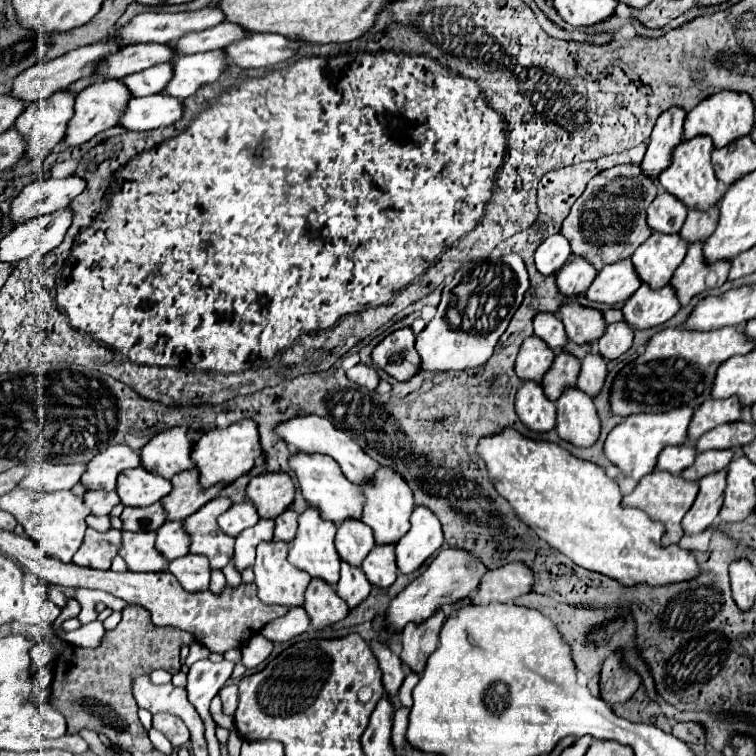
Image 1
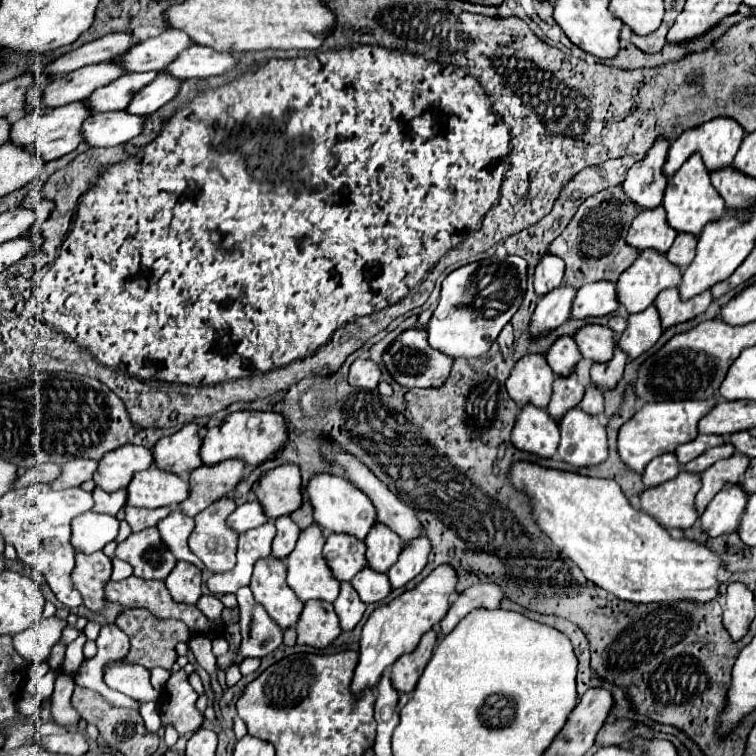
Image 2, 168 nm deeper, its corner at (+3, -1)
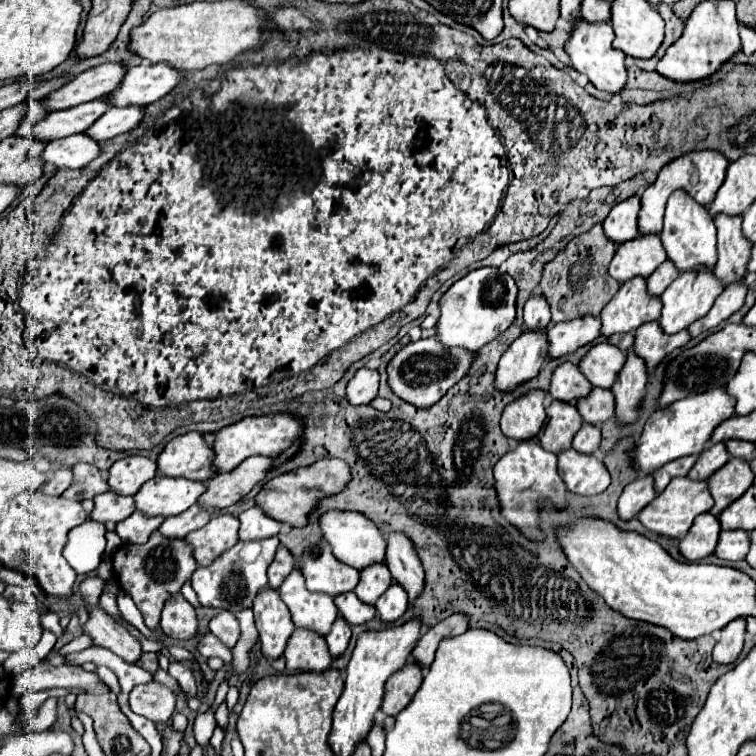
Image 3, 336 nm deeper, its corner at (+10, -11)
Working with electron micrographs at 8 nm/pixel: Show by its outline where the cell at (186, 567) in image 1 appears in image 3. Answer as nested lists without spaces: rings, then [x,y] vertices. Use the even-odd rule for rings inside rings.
[[[176,593],[166,601],[160,625],[162,631],[174,639],[190,639],[196,635],[196,613],[182,593]]]

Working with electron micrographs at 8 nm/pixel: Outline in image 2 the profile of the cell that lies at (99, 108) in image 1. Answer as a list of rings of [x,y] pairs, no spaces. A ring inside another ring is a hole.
[[[77,101],[73,105],[65,105],[65,107],[59,107],[59,109],[45,111],[43,115],[40,115],[37,111],[26,114],[19,121],[15,121],[11,125],[9,141],[13,145],[19,145],[23,149],[29,149],[29,153],[35,153],[35,155],[43,157],[45,163],[47,161],[53,161],[53,159],[59,159],[59,157],[63,157],[67,153],[71,153],[81,143],[79,129],[81,129],[83,121],[91,115],[89,109],[83,103],[85,101]]]

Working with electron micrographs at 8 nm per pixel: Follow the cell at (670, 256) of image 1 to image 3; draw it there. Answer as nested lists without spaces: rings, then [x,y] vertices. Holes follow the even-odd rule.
[[[632,277],[602,309],[600,333],[610,337],[614,333],[628,333],[646,321],[660,317],[662,299],[648,293],[644,277]]]

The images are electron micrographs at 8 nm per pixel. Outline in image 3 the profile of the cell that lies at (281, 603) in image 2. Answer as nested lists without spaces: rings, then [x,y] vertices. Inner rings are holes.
[[[272,587],[262,589],[254,599],[254,617],[260,631],[260,647],[268,659],[276,659],[284,653],[284,647],[294,631],[290,611]]]

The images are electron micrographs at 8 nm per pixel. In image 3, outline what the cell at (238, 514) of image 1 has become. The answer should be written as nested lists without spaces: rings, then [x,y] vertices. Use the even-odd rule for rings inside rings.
[[[252,507],[244,513],[240,513],[240,539],[242,541],[250,541],[250,539],[264,539],[264,537],[274,537],[278,535],[282,523],[270,519],[268,515],[264,515],[264,511],[260,511],[260,507]]]

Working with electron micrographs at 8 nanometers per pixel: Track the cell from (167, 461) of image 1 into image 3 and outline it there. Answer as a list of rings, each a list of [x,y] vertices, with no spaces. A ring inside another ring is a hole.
[[[192,431],[174,437],[158,455],[158,473],[166,477],[184,477],[204,481],[214,475],[212,449],[204,443],[202,435]]]

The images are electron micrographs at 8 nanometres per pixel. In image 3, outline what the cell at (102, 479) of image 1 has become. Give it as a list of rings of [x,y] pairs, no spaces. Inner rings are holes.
[[[128,455],[116,461],[108,471],[108,485],[118,495],[134,495],[142,483],[156,475],[156,461],[144,455]]]

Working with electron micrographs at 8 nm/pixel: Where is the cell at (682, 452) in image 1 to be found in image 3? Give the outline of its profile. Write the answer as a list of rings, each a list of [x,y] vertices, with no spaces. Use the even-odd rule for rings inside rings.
[[[644,475],[634,479],[630,485],[624,487],[620,499],[618,499],[618,513],[622,519],[636,517],[652,499],[656,497],[654,479],[652,475]]]

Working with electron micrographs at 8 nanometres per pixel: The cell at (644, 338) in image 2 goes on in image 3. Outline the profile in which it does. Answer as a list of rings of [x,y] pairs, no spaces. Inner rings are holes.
[[[630,349],[626,353],[626,363],[612,385],[612,393],[616,397],[616,415],[622,423],[632,423],[638,419],[638,405],[644,397],[646,379],[648,371],[644,359],[634,355],[634,351]]]

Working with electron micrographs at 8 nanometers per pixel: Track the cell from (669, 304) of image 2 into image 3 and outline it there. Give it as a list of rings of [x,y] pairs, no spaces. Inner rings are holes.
[[[648,321],[636,329],[634,351],[636,351],[636,355],[640,355],[646,361],[648,371],[652,371],[666,353],[670,353],[676,347],[686,345],[688,341],[690,341],[688,329],[678,331],[676,335],[668,335],[668,333],[664,335],[658,321]]]

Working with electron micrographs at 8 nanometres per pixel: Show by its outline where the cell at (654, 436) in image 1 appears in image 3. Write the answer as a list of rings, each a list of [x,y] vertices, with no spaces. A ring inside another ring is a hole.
[[[712,389],[704,395],[692,395],[688,399],[680,399],[672,403],[672,407],[656,409],[650,419],[646,421],[640,445],[632,449],[632,461],[640,467],[642,473],[654,473],[664,463],[684,457],[684,455],[700,455],[704,451],[706,441],[710,439],[712,431],[720,421],[734,415],[734,399],[724,389]]]

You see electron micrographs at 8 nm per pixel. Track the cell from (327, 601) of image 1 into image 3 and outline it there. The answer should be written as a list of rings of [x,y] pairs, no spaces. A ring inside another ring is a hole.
[[[296,627],[284,651],[288,671],[324,671],[332,663],[326,637],[304,627]]]

